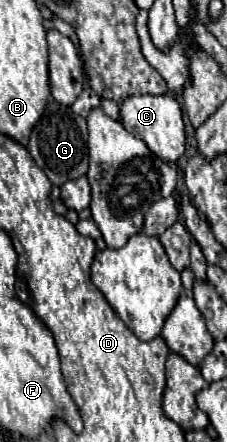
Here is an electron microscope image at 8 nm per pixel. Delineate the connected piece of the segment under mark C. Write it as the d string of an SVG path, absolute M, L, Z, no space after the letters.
M138 94L138 96L130 96L128 100L122 102L120 106L120 116L122 116L122 124L124 128L146 142L146 146L164 162L176 162L182 154L184 154L184 146L186 146L186 132L184 132L184 120L182 120L182 110L180 104L176 102L176 98L168 96L168 94L160 94L160 96L152 96L152 94Z

